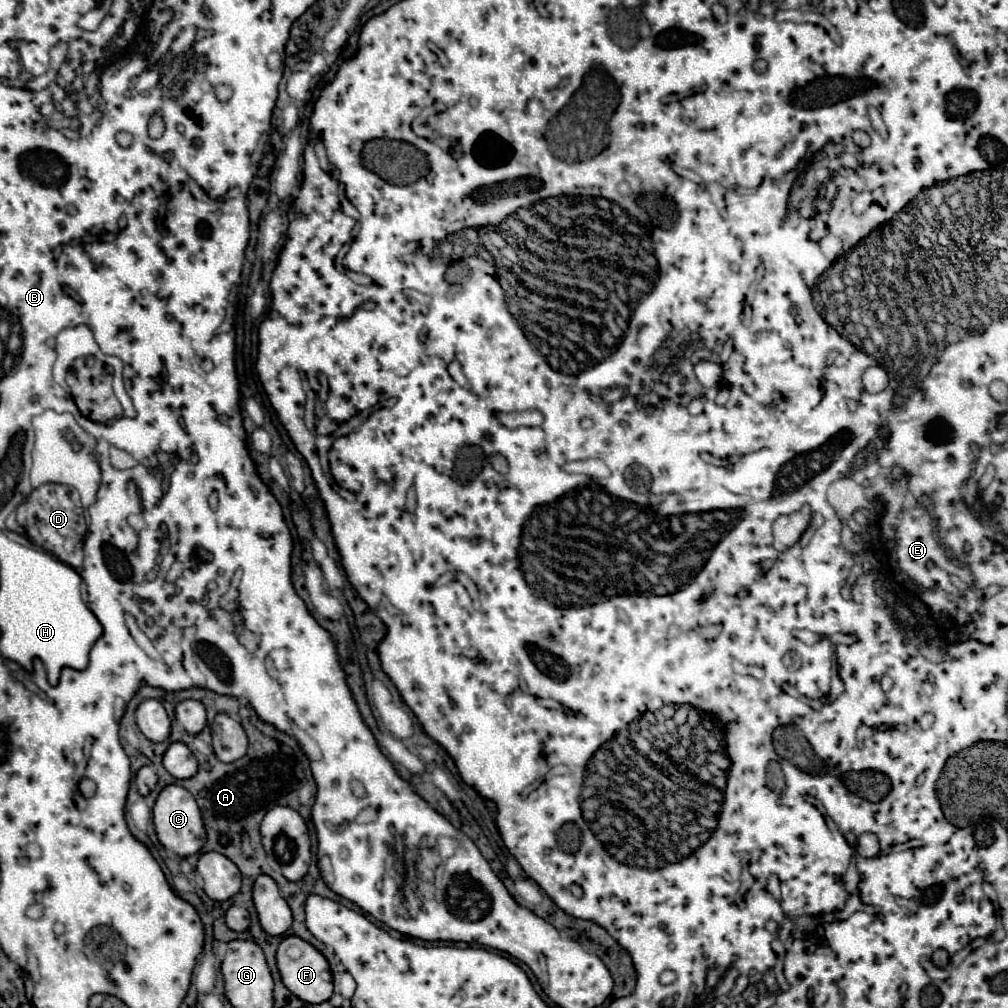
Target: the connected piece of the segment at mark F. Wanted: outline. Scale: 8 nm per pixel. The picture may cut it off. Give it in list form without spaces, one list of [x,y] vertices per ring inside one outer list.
[[[299,936],[283,938],[283,942],[279,944],[279,950],[277,950],[277,966],[279,966],[279,972],[281,972],[281,978],[283,978],[285,986],[295,996],[299,996],[301,1000],[305,1000],[309,1004],[321,1004],[321,1002],[331,998],[333,976],[331,976],[329,962],[325,960],[325,956],[315,946],[301,940]]]

